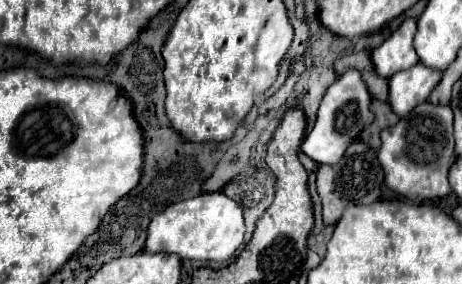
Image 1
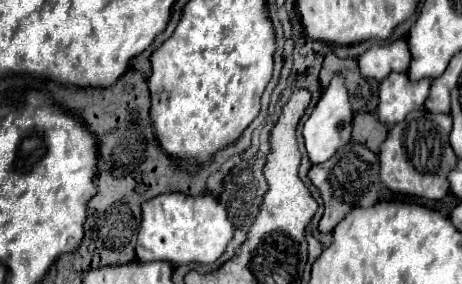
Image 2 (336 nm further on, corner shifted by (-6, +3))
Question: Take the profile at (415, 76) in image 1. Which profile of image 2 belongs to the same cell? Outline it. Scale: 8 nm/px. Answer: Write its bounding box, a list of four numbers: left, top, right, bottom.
[378,72,432,126]

